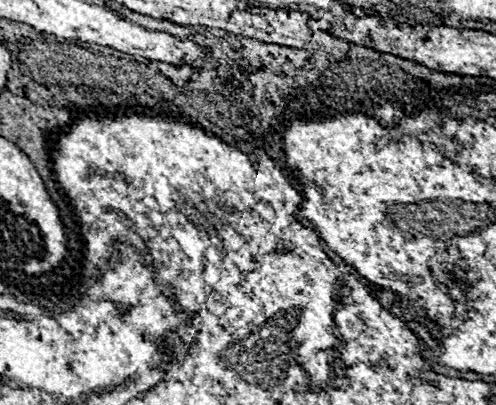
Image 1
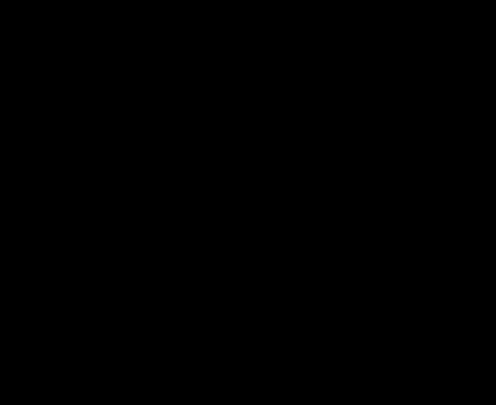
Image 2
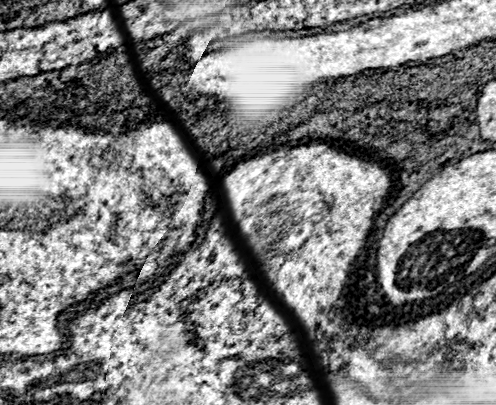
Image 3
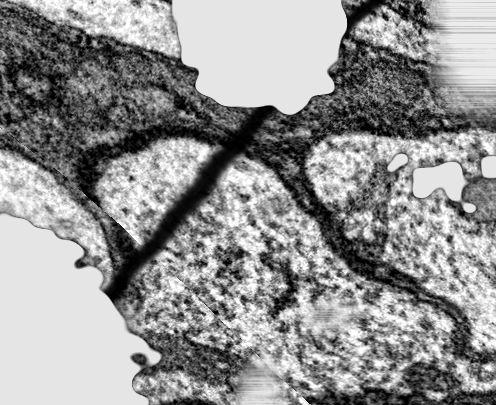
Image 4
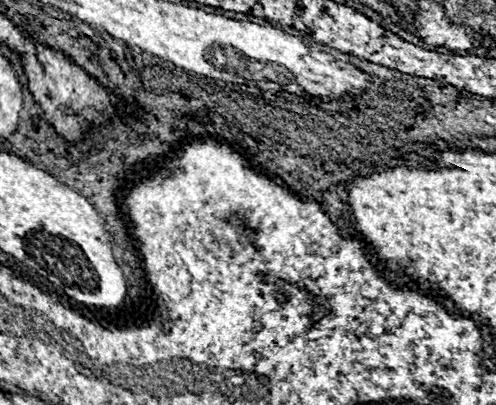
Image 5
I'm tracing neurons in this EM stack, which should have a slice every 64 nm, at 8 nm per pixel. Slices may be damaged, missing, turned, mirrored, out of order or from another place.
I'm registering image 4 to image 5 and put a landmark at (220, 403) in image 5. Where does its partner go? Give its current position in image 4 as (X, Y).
(200, 382)

